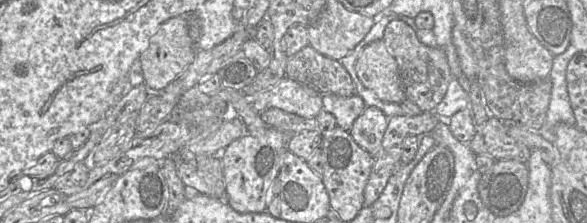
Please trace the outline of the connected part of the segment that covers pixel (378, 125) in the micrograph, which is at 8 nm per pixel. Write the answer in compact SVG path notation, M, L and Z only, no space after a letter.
M366 107L354 121L349 133L362 149L371 154L381 145L388 119L380 109Z

